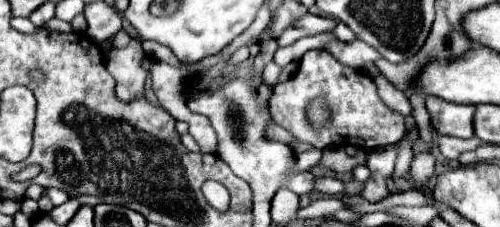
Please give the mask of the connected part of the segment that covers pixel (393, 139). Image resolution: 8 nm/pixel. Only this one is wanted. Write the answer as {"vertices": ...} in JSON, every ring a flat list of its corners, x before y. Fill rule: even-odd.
{"vertices":[[308,50,298,66,296,76,284,84,276,84,270,98,270,114,276,124,296,136,298,142,312,144,314,148,338,146,330,142,362,142,362,146,376,148,396,144,404,136,404,116,392,112,376,94,374,80,350,66,338,62,326,50],[310,98,330,98,332,118,322,128,312,128,306,122,306,104]]}

